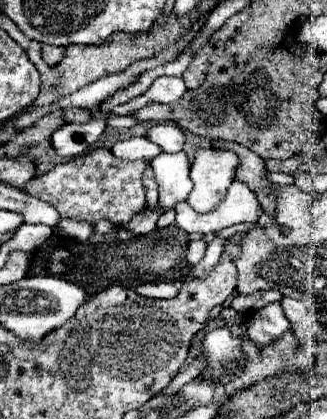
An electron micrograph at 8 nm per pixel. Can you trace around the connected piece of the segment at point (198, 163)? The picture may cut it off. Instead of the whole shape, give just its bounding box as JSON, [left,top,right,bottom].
[188,147,238,213]

